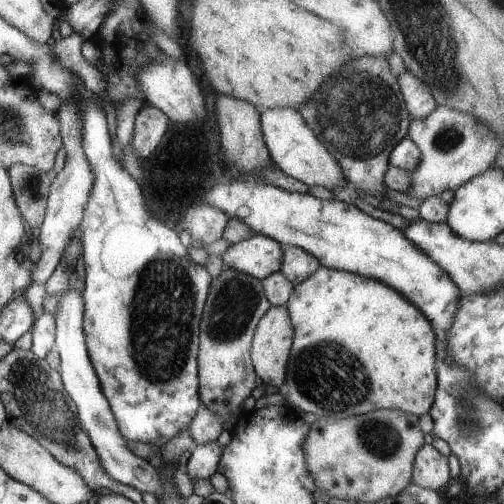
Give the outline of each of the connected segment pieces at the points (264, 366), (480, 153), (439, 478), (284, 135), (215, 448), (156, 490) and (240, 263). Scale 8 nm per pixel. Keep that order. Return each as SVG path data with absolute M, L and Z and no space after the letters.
M271 306L257 325L252 340L251 362L260 383L266 384L267 387L283 387L286 381L286 370L290 360L294 334L294 326L292 326L288 308L286 306Z
M437 105L424 120L411 120L407 138L420 148L421 154L406 194L419 199L436 197L446 190L456 191L468 180L489 170L496 152L500 152L500 138L488 126L472 118L472 114L468 116L446 106Z
M424 443L414 458L411 484L439 491L454 481L450 474L448 457L443 456L432 445Z
M284 106L268 108L260 112L260 126L272 161L284 174L308 187L323 186L329 191L340 188L340 186L344 187L347 181L336 158L315 137L310 126L304 122L304 118L298 114L296 109L284 108Z
M218 440L197 445L191 452L192 456L186 462L188 476L194 480L209 480L217 472L218 462L223 452Z
M78 290L60 292L55 315L55 349L61 359L58 368L61 385L65 389L65 394L68 394L68 397L72 398L76 404L79 426L82 426L82 430L90 438L92 447L98 454L100 466L108 474L108 477L118 484L138 490L141 494L151 493L160 500L160 498L164 498L164 482L162 482L158 470L147 460L139 458L132 450L128 449L128 441L120 433L108 400L102 394L98 376L96 376L88 357L83 320L84 298L82 298L82 292L78 292Z
M253 235L250 239L230 245L220 254L220 262L226 268L263 281L280 271L282 256L283 246L276 240L264 235Z

